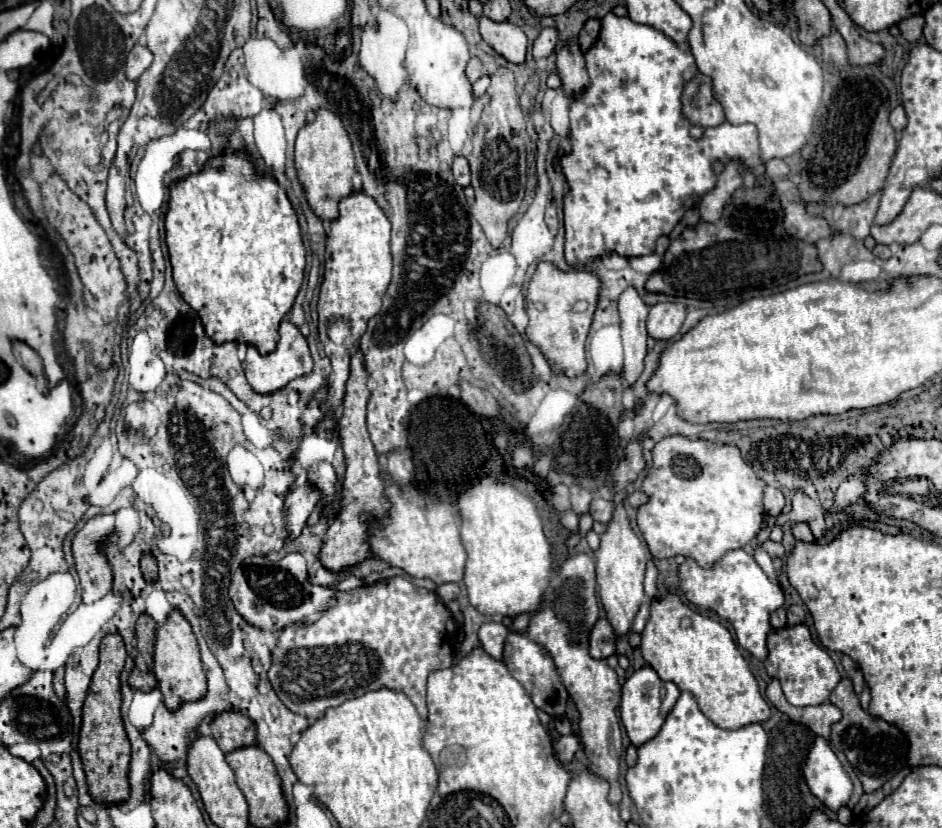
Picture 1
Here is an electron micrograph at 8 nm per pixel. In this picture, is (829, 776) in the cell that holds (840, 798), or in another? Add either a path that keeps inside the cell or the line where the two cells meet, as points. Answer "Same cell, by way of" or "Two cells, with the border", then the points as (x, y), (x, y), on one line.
Same cell, by way of (837, 787)

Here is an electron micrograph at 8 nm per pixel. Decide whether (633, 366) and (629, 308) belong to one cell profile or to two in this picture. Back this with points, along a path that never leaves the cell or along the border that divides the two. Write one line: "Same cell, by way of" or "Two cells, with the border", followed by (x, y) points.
Same cell, by way of (631, 360)

